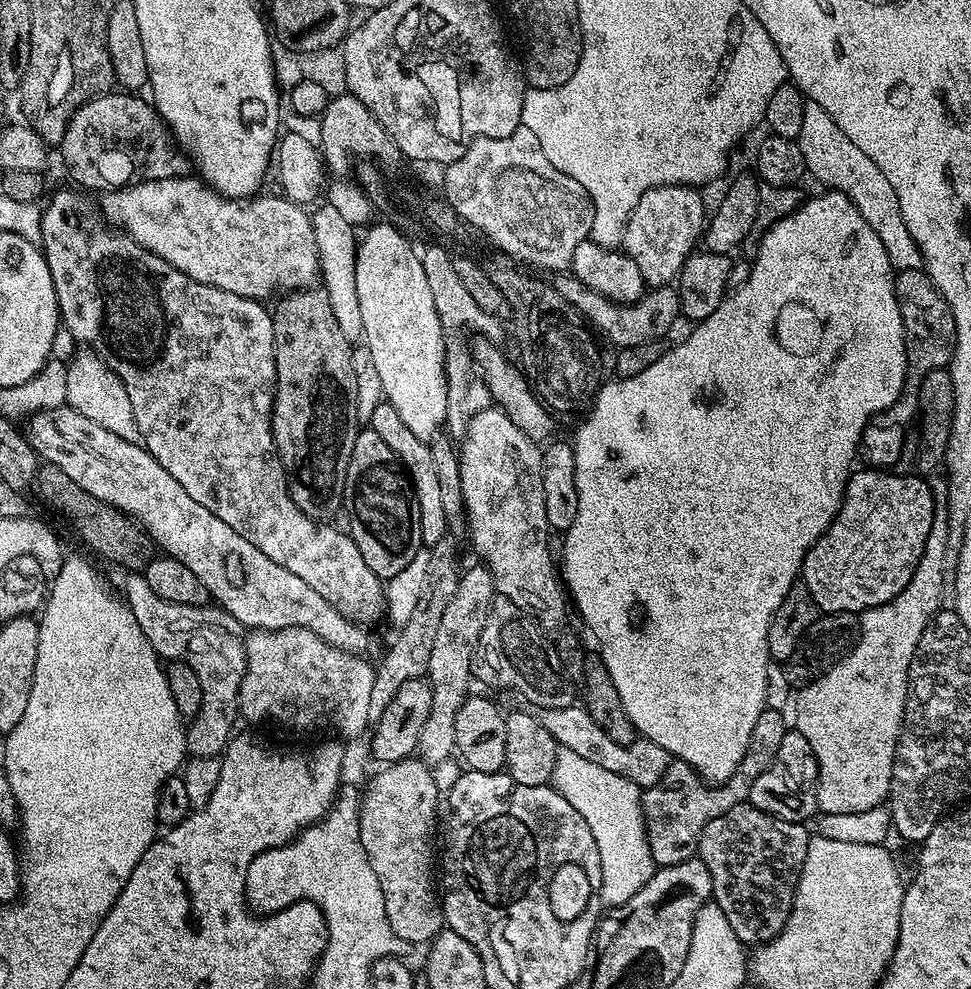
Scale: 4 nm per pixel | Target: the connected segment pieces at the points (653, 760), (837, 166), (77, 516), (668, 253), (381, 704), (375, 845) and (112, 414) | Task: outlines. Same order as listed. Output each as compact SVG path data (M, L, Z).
M582 706L571 708L541 708L538 712L542 726L550 730L550 734L556 739L557 745L561 748L574 750L574 754L579 754L582 758L587 758L589 762L594 762L598 766L603 766L605 770L611 770L614 774L622 774L622 778L630 778L642 790L652 788L666 774L670 757L668 751L658 742L638 738L629 744L614 742L590 718L590 714Z
M805 103L798 143L807 175L824 184L820 186L825 189L846 194L846 198L858 206L858 214L866 218L870 230L874 230L882 246L886 246L886 258L890 258L893 269L905 272L920 268L924 259L918 242L914 242L914 238L910 238L910 230L906 230L902 206L898 206L898 194L894 194L894 186L890 186L886 174L874 166L872 159L863 150L858 150L858 146L854 146L846 134L842 134L838 122L834 122L834 118L830 118L822 106Z
M41 463L37 472L37 489L43 498L60 510L69 520L74 528L75 534L94 552L102 556L104 559L114 562L130 572L141 571L148 560L148 551L152 548L151 537L137 524L132 518L112 504L104 503L93 495L87 494L86 490L78 486L76 482L71 481L69 476L59 466L54 463Z
M671 184L646 190L638 198L638 206L634 206L624 227L622 251L634 260L645 285L652 288L671 285L697 247L706 227L706 212L704 216L704 200L696 192L699 191L687 184Z
M451 539L431 545L430 570L426 574L426 586L422 590L422 598L418 598L418 607L414 614L410 614L410 622L406 622L400 629L400 637L396 645L385 654L384 658L375 665L374 691L370 694L369 721L375 722L382 718L386 706L394 699L394 694L405 682L419 680L427 673L430 666L430 654L434 647L434 638L438 634L438 625L442 623L442 613L454 598L458 590L461 569L456 568L456 548Z
M409 758L399 760L396 764L390 764L379 769L381 772L373 778L362 792L362 803L360 806L360 841L366 850L366 854L370 858L370 866L374 870L374 874L378 874L378 886L382 886L384 891L384 901L386 902L386 918L390 922L390 926L394 930L394 934L398 934L398 938L405 940L409 946L416 944L427 945L437 936L445 927L444 909L442 900L439 895L432 893L432 831L436 828L436 799L441 799L442 793L434 786L434 778L432 777L432 768L425 764L423 759Z
M62 326L54 334L51 359L70 361L66 374L67 407L78 410L78 414L97 422L98 426L102 426L112 434L118 434L124 441L137 443L140 440L140 431L133 421L133 411L130 410L130 397L126 394L126 386L122 386L114 370L110 370L106 362L91 350L80 350L80 353L71 360L76 351L78 345L75 338Z

